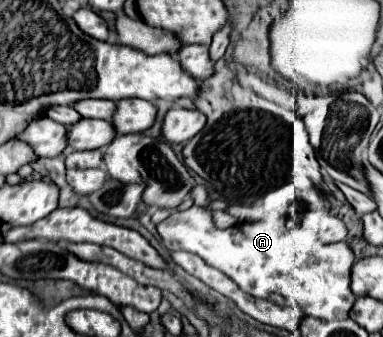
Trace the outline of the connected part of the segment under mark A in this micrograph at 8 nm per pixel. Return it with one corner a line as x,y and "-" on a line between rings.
192,206
182,212
172,212
164,222
160,222
158,234
162,236
162,244
168,250
186,250
198,254
206,260
206,264
226,272
240,288
256,298
266,298
282,306
300,306
306,316
326,318
326,320
346,320
350,316
350,308
356,302
354,292
350,290
350,270
356,262
352,248
348,242
324,244
318,238
306,240
304,234
298,234
296,228
288,224
288,216
282,218
266,218
258,222
238,222
226,230
214,226
210,212

